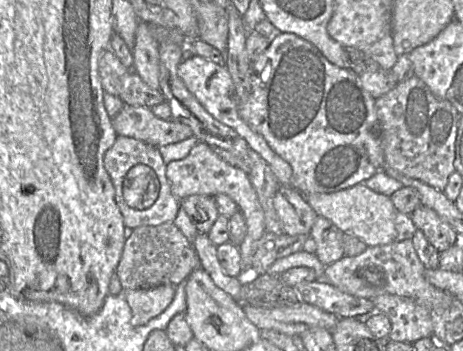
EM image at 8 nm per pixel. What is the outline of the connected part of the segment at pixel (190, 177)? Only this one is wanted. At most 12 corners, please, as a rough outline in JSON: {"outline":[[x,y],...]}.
{"outline":[[197,141],[166,164],[172,194],[227,195],[246,224],[242,271],[266,231],[248,174]]}

